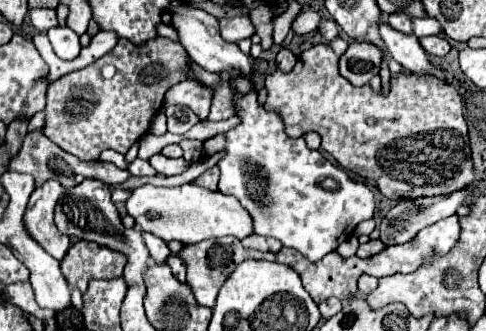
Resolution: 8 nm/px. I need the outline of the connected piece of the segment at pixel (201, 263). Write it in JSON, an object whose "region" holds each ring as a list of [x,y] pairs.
{"region":[[[203,241],[197,245],[187,245],[179,255],[187,263],[187,283],[193,289],[197,303],[203,307],[215,305],[217,293],[219,293],[221,285],[225,283],[225,279],[229,277],[229,273],[235,269],[235,265],[239,265],[245,259],[263,259],[263,253],[259,253],[259,251],[245,249],[245,247],[243,249],[225,249],[221,243],[215,243],[215,241]]]}

